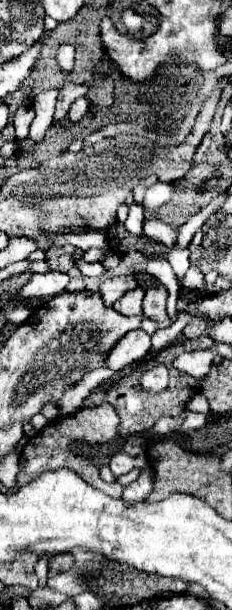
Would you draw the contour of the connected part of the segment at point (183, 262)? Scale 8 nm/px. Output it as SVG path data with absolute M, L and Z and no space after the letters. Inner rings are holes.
M187 244L185 248L181 248L181 246L173 246L173 248L169 250L167 260L169 260L169 264L173 266L173 272L175 272L177 280L183 278L183 274L187 272L187 268L189 268L189 256L191 256L191 248L189 248L189 244Z

